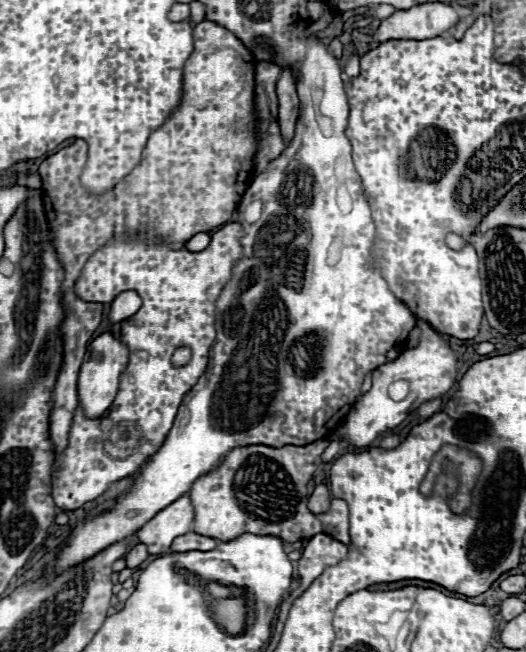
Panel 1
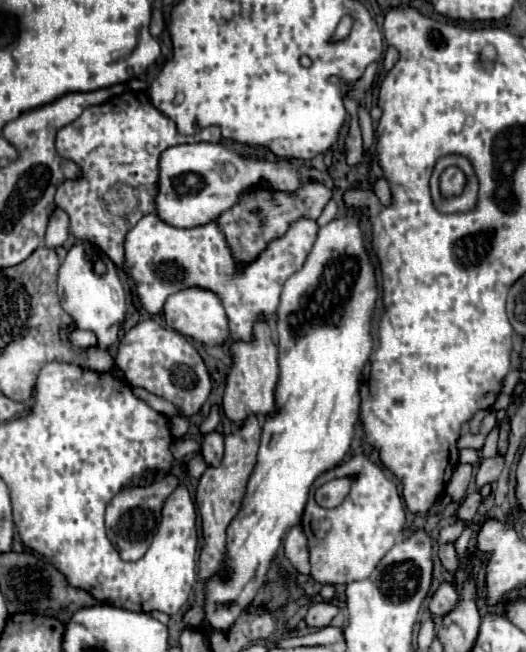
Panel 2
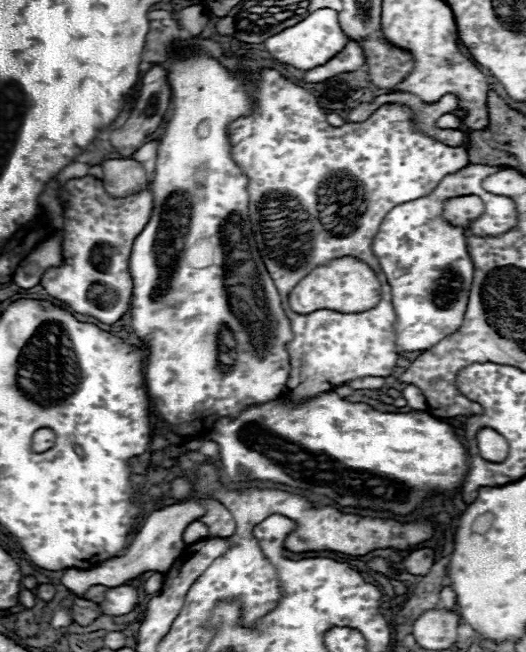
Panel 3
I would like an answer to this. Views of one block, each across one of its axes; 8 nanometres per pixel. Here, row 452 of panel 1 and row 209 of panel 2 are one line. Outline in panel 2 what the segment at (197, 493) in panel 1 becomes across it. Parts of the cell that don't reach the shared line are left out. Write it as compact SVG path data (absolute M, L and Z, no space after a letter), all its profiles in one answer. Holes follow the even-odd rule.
M304 180L302 186L294 192L272 190L266 182L260 182L258 186L244 190L240 194L238 202L230 210L226 210L224 214L218 216L216 226L224 234L234 260L240 266L244 266L244 264L254 262L272 240L284 236L292 222L296 222L300 218L318 218L322 208L328 204L330 196L332 196L332 192L316 180Z

